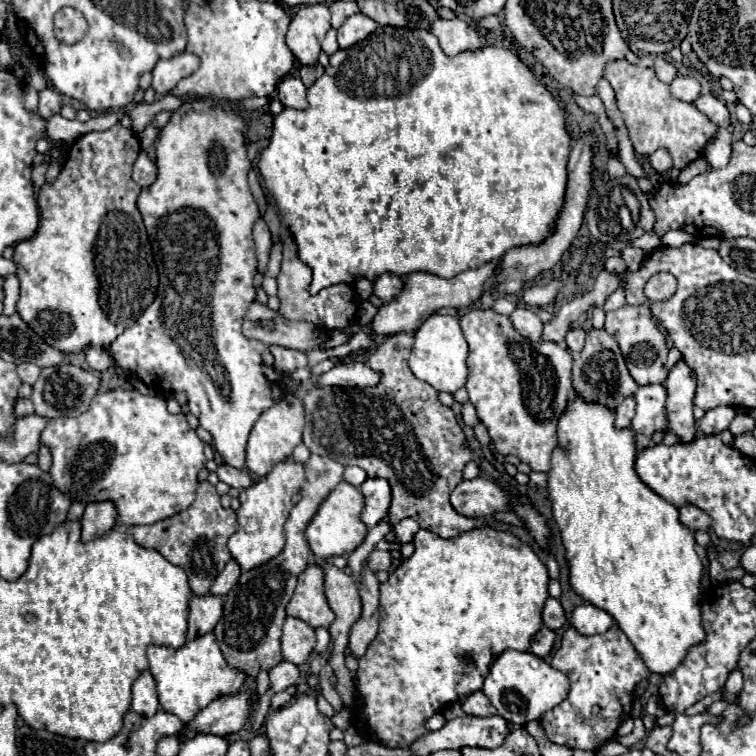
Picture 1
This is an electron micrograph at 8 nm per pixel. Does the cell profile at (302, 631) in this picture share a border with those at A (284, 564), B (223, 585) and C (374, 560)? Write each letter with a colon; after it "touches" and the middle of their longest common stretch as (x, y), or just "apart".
A: touches (280, 638)
B: apart
C: apart

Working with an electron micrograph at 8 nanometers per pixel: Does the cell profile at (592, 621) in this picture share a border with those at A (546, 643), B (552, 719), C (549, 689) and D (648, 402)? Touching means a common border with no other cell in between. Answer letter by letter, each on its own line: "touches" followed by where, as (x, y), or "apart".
A: apart
B: touches (591, 634)
C: apart
D: apart

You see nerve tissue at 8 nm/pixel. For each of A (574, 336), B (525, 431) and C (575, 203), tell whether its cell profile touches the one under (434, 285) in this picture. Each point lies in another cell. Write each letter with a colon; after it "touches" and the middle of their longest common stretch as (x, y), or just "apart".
A: apart
B: touches (469, 307)
C: touches (498, 271)

